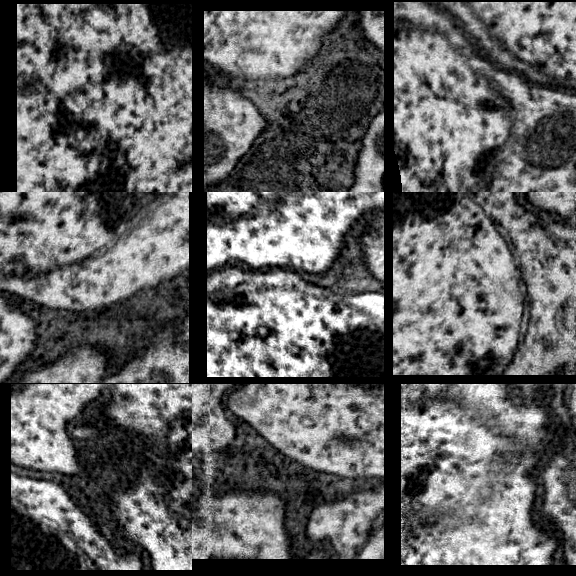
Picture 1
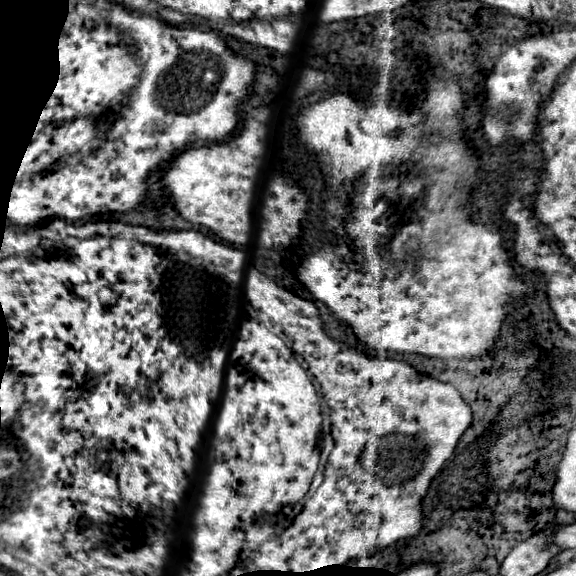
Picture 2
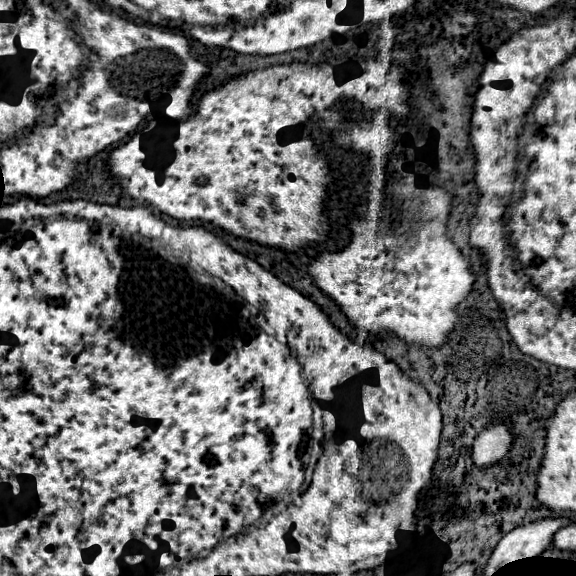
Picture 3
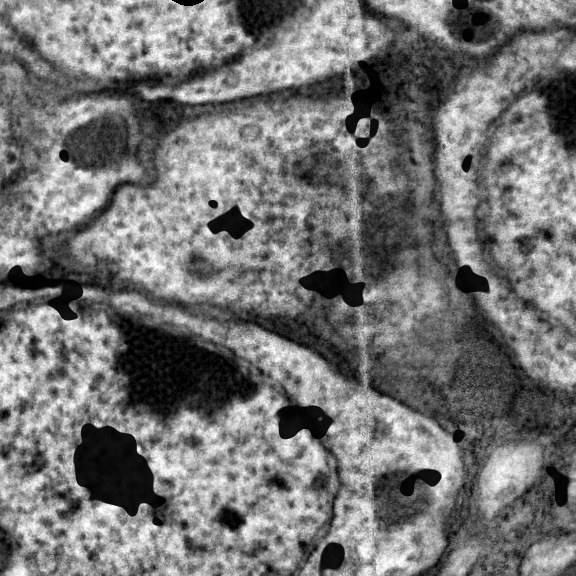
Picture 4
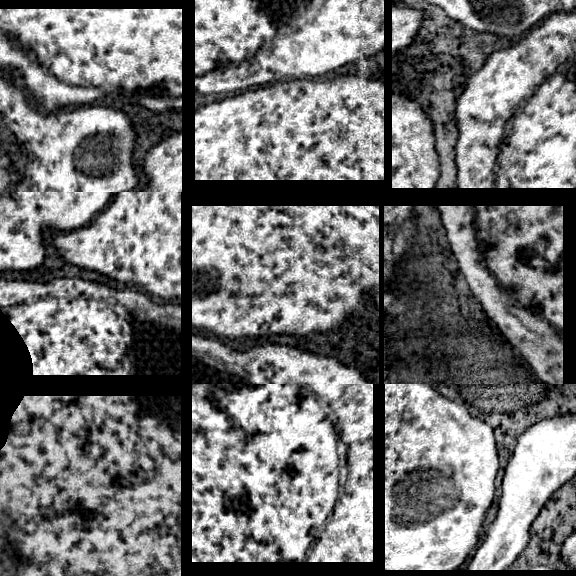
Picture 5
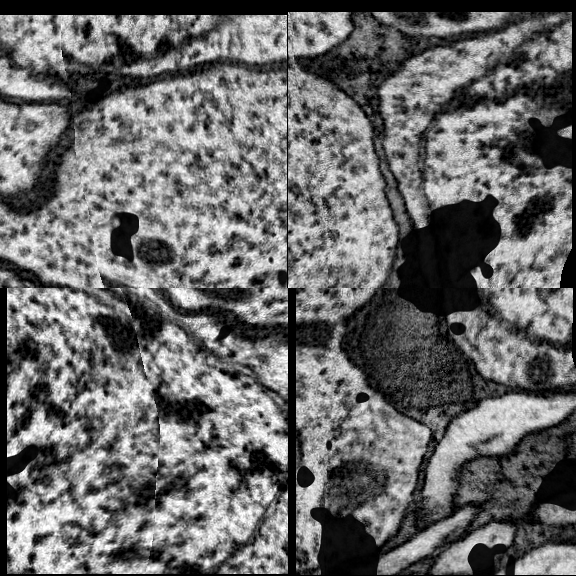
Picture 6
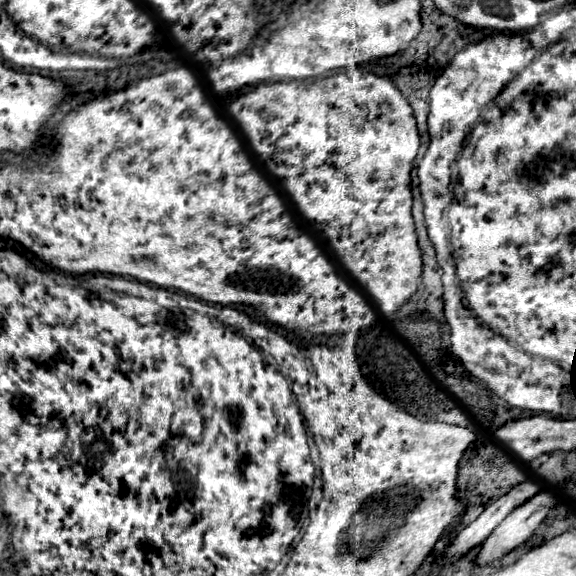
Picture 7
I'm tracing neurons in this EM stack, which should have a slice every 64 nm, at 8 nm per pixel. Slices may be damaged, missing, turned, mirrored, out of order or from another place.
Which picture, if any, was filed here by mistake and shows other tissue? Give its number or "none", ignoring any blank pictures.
none

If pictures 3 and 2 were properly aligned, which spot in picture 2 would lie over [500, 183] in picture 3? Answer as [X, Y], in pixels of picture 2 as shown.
[507, 164]

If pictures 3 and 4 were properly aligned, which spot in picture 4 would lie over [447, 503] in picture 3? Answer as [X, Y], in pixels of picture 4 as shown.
[464, 525]

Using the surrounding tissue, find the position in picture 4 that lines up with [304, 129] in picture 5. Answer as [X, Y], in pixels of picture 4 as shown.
[287, 144]

